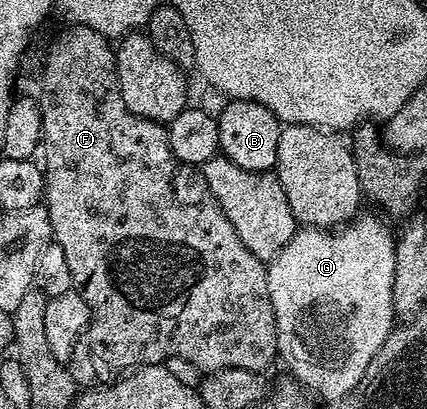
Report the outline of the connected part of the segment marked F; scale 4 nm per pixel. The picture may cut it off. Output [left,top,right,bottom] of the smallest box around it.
[38,24,277,386]

